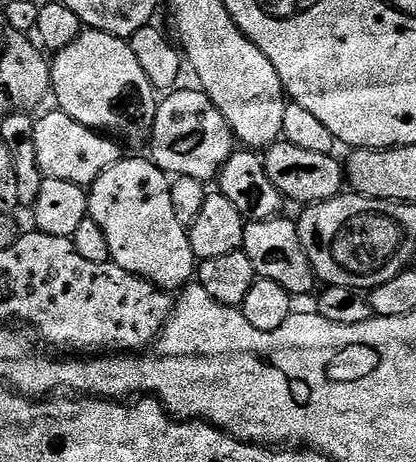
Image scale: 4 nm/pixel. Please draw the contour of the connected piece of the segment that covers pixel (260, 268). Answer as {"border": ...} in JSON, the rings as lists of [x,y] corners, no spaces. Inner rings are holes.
{"border":[[[281,215],[265,221],[247,222],[244,227],[242,252],[248,256],[250,263],[254,263],[257,278],[278,283],[278,287],[291,293],[293,298],[300,299],[303,293],[317,288],[318,278],[302,247],[297,222],[295,220],[287,221],[286,218],[287,216]]]}

